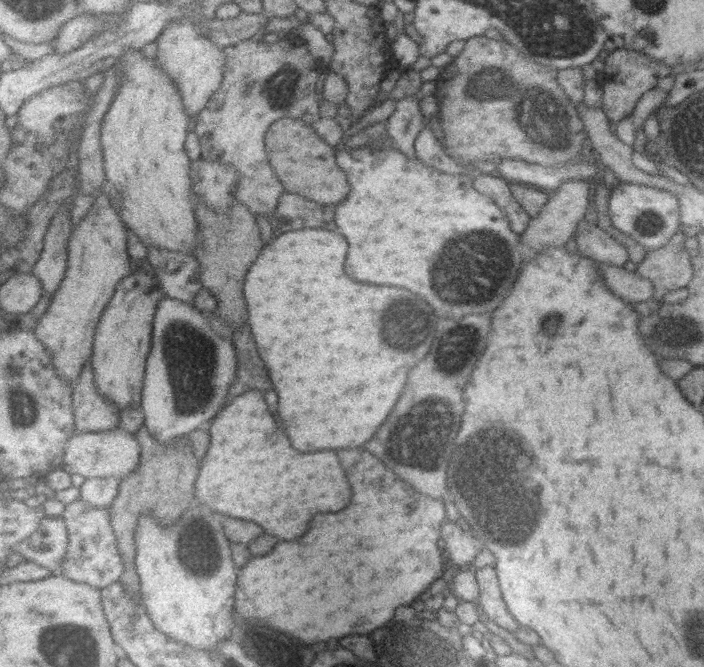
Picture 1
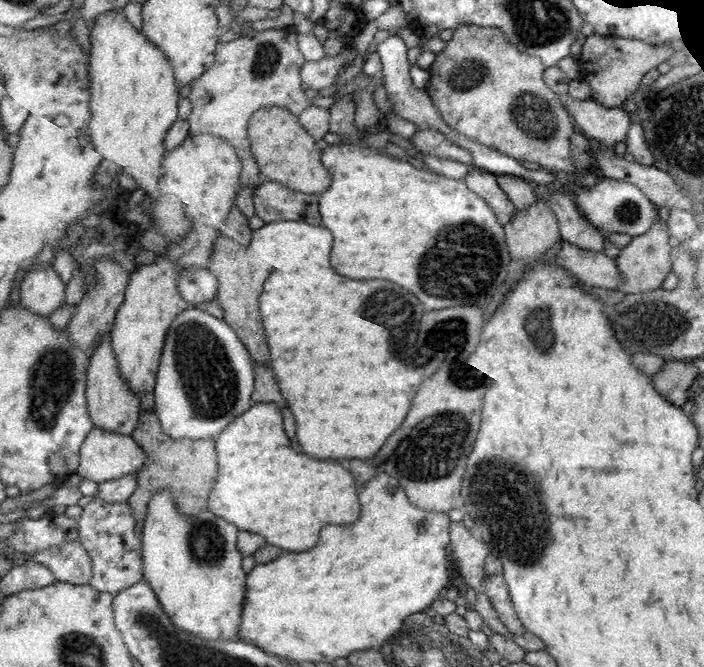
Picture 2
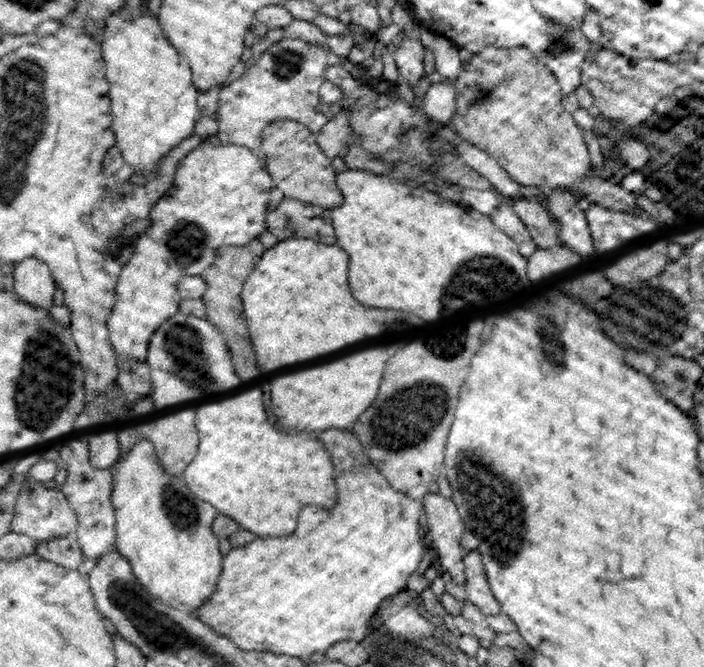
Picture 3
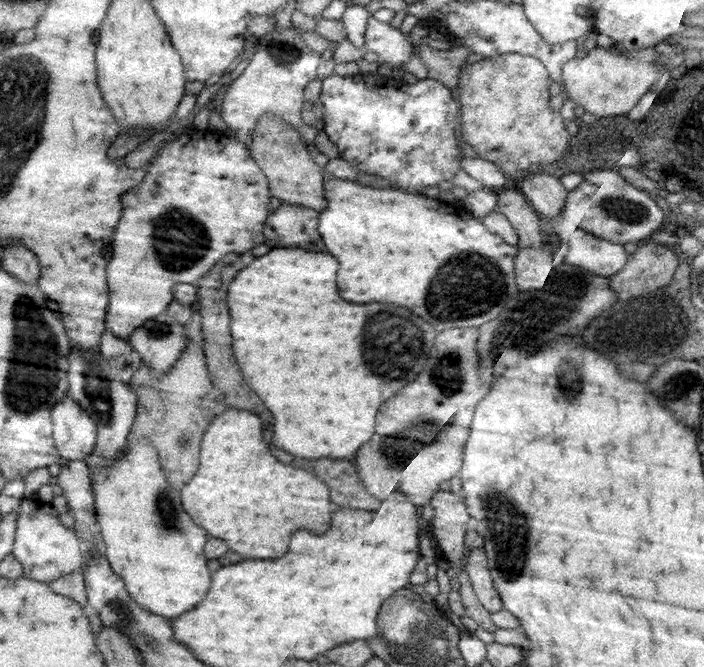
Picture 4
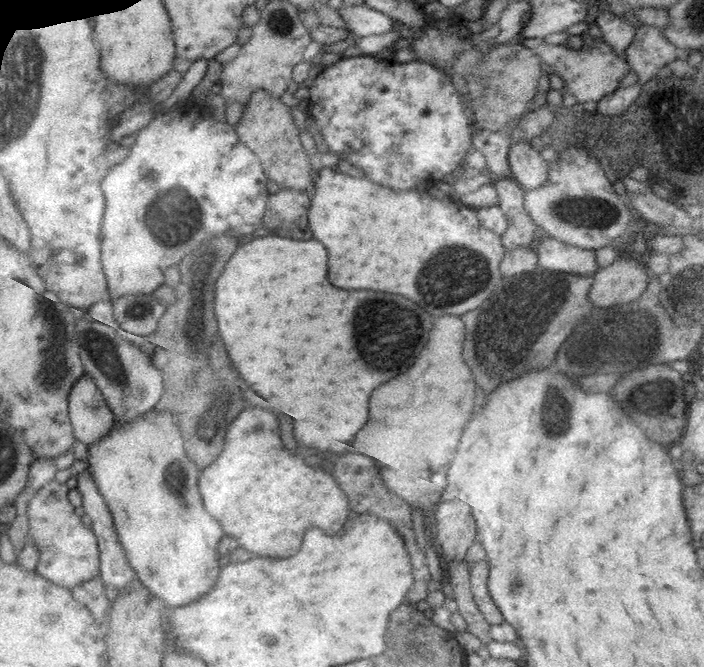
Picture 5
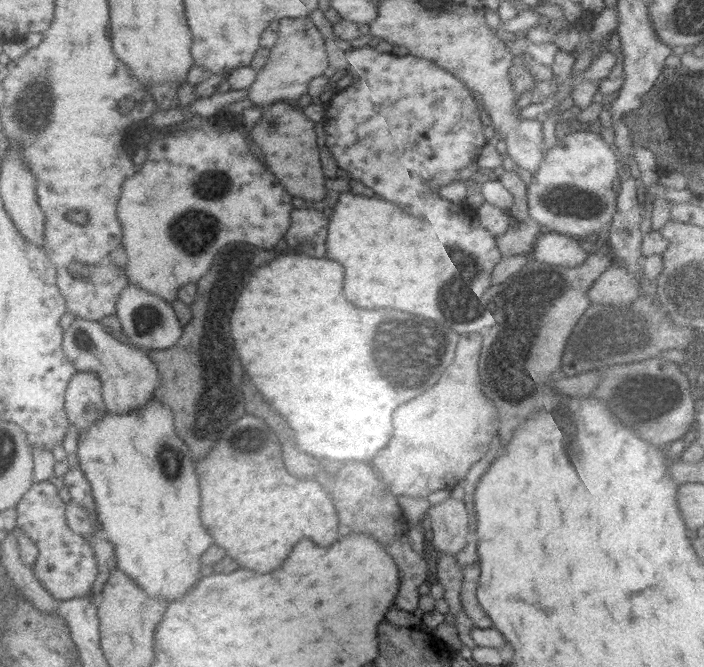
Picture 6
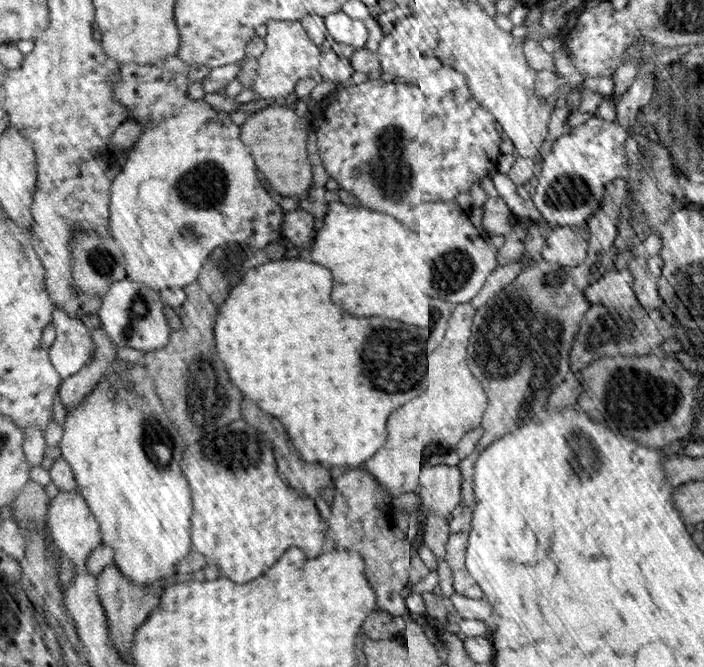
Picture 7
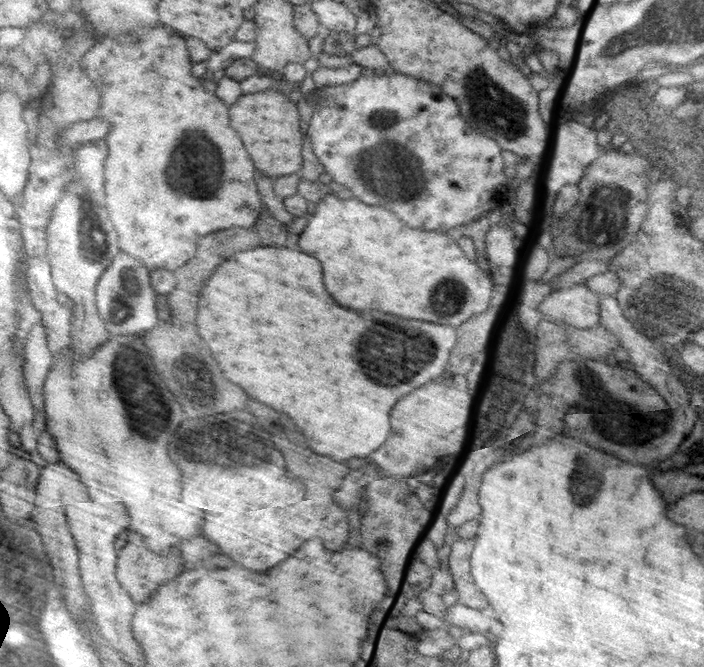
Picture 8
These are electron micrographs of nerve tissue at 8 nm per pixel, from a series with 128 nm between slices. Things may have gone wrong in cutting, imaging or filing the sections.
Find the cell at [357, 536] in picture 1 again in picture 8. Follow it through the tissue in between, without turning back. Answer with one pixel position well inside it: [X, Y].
[210, 637]

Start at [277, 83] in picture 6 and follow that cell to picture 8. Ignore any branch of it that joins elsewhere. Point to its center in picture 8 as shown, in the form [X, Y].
[278, 43]

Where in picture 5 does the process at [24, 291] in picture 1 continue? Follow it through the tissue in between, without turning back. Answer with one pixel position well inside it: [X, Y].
[6, 216]

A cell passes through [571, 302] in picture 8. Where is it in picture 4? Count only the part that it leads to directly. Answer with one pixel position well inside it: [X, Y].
[651, 267]

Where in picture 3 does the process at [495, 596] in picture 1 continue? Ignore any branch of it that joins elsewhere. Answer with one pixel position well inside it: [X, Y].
[478, 592]

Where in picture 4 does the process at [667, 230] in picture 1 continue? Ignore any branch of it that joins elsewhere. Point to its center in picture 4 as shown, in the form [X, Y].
[604, 204]

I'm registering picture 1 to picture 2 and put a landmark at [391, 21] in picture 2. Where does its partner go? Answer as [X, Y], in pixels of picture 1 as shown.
[405, 30]

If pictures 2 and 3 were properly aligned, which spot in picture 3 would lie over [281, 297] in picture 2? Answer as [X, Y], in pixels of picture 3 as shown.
[269, 294]

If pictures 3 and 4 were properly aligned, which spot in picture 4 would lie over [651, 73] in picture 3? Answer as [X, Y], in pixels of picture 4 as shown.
[640, 71]

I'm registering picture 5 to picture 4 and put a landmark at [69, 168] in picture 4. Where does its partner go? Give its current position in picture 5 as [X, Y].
[62, 152]

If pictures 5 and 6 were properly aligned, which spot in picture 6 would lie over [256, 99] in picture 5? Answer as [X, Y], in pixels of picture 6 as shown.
[277, 116]

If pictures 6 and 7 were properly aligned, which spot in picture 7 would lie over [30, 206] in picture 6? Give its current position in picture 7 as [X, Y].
[22, 210]

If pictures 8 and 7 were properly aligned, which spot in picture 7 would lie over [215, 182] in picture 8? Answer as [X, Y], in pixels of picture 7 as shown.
[224, 194]

